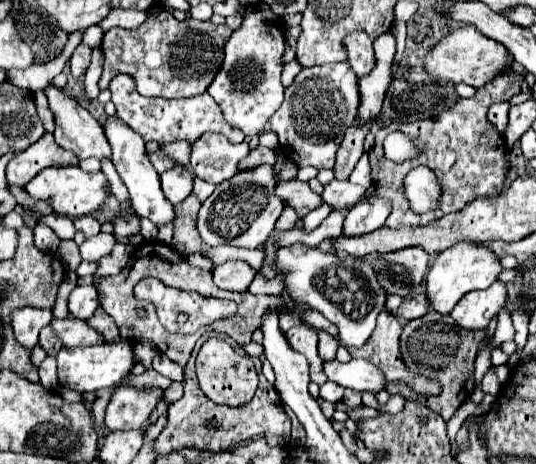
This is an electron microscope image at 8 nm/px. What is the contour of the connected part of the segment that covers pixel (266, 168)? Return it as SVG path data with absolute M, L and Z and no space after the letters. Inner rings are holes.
M258 165L254 169L238 171L232 179L216 185L214 193L202 203L198 213L198 231L206 245L232 245L256 249L274 229L276 219L282 213L282 199L276 195L276 175L272 165Z

